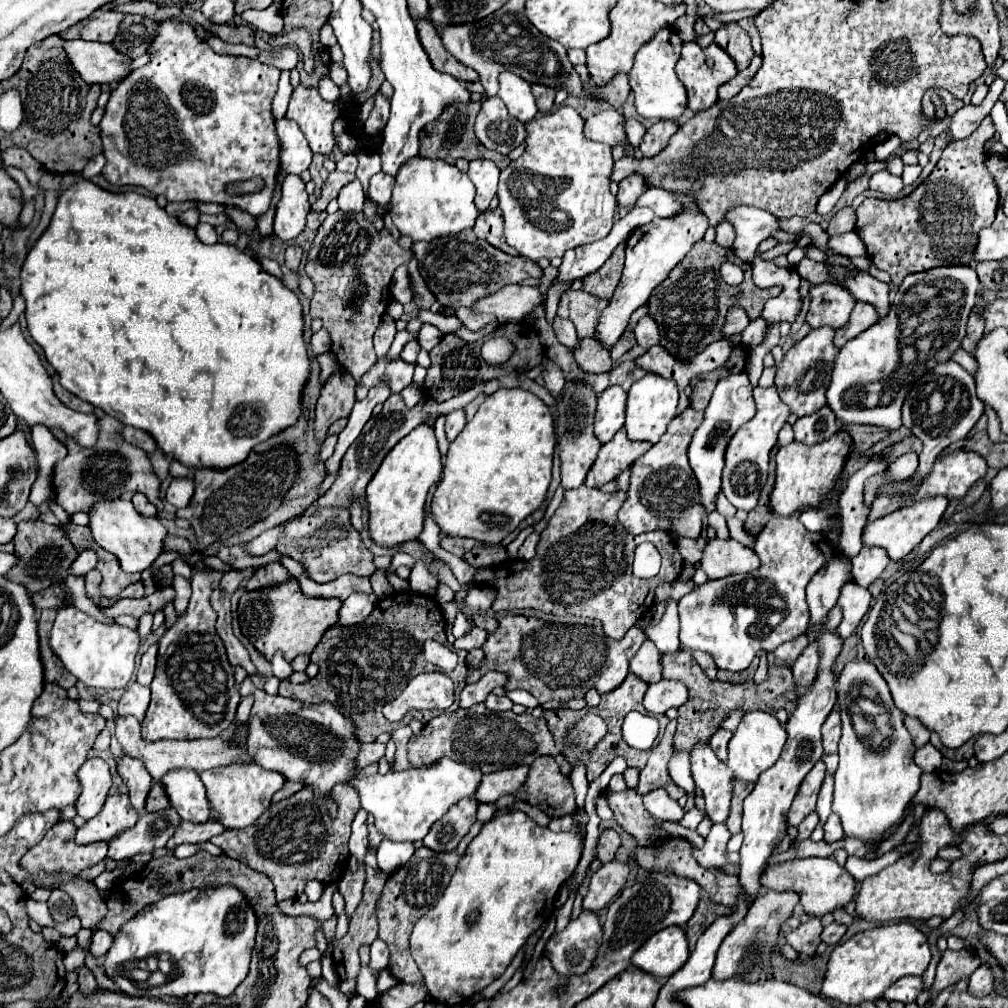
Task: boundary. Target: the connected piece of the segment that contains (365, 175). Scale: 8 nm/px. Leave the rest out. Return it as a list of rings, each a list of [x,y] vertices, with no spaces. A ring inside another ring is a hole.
[[[363,151],[357,155],[357,158],[358,167],[355,174],[363,184],[366,200],[371,204],[376,204],[368,198],[367,190],[370,177],[382,169],[380,155],[374,152]]]

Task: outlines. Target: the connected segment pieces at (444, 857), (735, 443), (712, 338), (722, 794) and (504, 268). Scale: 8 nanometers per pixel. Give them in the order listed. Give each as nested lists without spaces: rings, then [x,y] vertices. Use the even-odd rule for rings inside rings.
[[[476,821],[469,833],[462,839],[462,844],[454,852],[444,852],[444,854],[430,852],[430,848],[422,846],[414,852],[414,856],[400,870],[396,870],[394,874],[388,876],[384,890],[382,890],[382,898],[378,902],[378,922],[380,922],[378,936],[388,944],[388,950],[390,950],[390,966],[388,968],[400,982],[408,982],[408,984],[422,982],[422,974],[420,974],[416,962],[412,960],[410,948],[408,948],[410,932],[412,932],[416,920],[438,902],[438,898],[442,896],[444,888],[448,886],[448,882],[456,870],[458,860],[466,852],[466,846],[480,832],[484,824],[485,822]]]
[[[754,388],[754,402],[756,402],[756,414],[750,422],[742,424],[742,428],[736,430],[736,434],[730,438],[728,446],[726,446],[726,466],[724,466],[724,474],[722,474],[722,492],[728,498],[728,502],[732,506],[736,506],[738,510],[746,510],[750,512],[750,508],[754,508],[754,504],[758,502],[758,494],[762,490],[762,486],[766,484],[766,476],[768,476],[768,460],[770,460],[770,450],[776,444],[778,432],[782,430],[782,426],[788,422],[790,416],[790,408],[786,408],[786,404],[782,404],[782,400],[778,398],[776,388]]]
[[[696,242],[692,250],[684,256],[684,260],[670,272],[670,276],[652,292],[650,298],[650,316],[660,326],[662,342],[660,346],[668,350],[674,358],[688,362],[696,354],[700,354],[708,344],[726,338],[722,334],[724,318],[728,308],[734,304],[734,296],[740,294],[740,306],[746,308],[746,314],[750,320],[760,318],[764,304],[780,294],[780,288],[768,288],[760,290],[754,286],[750,272],[746,270],[746,278],[740,286],[728,286],[720,276],[720,264],[726,260],[726,248],[714,244],[714,242]]]
[[[698,744],[690,752],[692,776],[696,788],[704,794],[706,816],[712,822],[726,822],[730,816],[730,798],[732,798],[732,770],[716,758],[708,744]]]
[[[462,230],[454,236],[440,236],[440,238],[434,238],[430,242],[414,242],[412,244],[412,252],[418,260],[418,270],[422,274],[422,278],[426,280],[430,292],[436,296],[436,300],[444,306],[444,308],[462,308],[462,306],[470,306],[474,304],[474,300],[486,296],[486,292],[496,292],[498,288],[502,286],[508,286],[508,284],[518,284],[526,278],[540,278],[542,276],[542,268],[532,262],[532,260],[526,260],[522,256],[508,256],[504,254],[502,250],[486,244],[484,240],[476,238],[474,230]]]

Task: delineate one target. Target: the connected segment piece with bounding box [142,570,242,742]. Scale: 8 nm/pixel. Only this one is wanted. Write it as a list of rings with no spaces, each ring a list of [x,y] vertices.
[[[194,572],[192,574],[192,596],[186,612],[178,618],[178,622],[160,638],[158,642],[158,664],[156,676],[152,680],[152,702],[148,706],[146,718],[142,720],[142,738],[146,742],[156,740],[196,740],[196,738],[216,738],[222,736],[232,724],[236,716],[236,708],[240,704],[240,692],[234,684],[234,668],[230,666],[224,650],[224,642],[216,634],[216,612],[210,606],[212,584],[222,578],[222,572]]]

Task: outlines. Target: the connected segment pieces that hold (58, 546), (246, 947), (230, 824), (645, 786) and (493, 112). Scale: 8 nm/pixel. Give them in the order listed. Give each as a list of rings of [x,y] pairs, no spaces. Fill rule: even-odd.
[[[40,520],[20,522],[18,532],[14,536],[14,544],[16,544],[14,554],[20,558],[20,562],[6,574],[6,578],[22,584],[30,594],[40,592],[56,582],[62,582],[66,578],[64,576],[66,570],[78,556],[74,552],[74,546],[70,544],[70,540],[66,540],[66,534],[58,526],[50,526]]]
[[[218,886],[218,888],[192,888],[186,892],[170,894],[164,900],[150,904],[150,908],[144,908],[138,912],[136,920],[122,926],[122,932],[114,938],[112,948],[104,956],[104,972],[112,982],[130,996],[148,996],[148,998],[160,998],[160,996],[178,996],[184,998],[188,994],[198,992],[212,992],[216,996],[230,996],[234,988],[242,982],[242,978],[248,976],[250,956],[254,950],[254,936],[256,936],[256,914],[250,902],[244,898],[244,894],[234,886]],[[158,954],[170,954],[174,962],[174,978],[158,988],[146,988],[140,990],[128,976],[126,966],[130,962],[144,960],[148,956]]]
[[[230,764],[226,768],[214,768],[200,772],[206,788],[206,800],[210,804],[210,820],[220,822],[226,830],[246,828],[270,806],[270,798],[284,786],[284,776],[278,772],[264,770],[258,764]]]
[[[670,720],[670,724],[666,726],[666,732],[662,736],[662,740],[658,742],[658,746],[652,750],[648,764],[644,766],[644,770],[640,772],[640,782],[636,786],[636,792],[640,796],[656,790],[656,788],[664,788],[668,792],[670,798],[678,800],[682,798],[686,792],[682,788],[678,788],[672,778],[668,776],[668,760],[672,756],[672,736],[676,732],[676,720]]]
[[[498,96],[484,100],[474,124],[474,134],[488,150],[508,154],[526,140],[526,126],[514,120]]]

